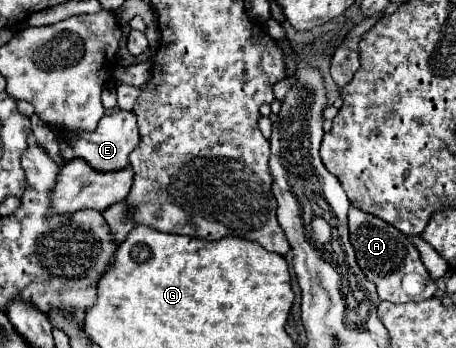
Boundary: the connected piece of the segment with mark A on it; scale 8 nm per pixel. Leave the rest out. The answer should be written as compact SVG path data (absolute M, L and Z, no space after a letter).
M354 205L350 207L348 219L350 219L350 243L356 251L356 261L366 279L376 285L378 297L382 301L408 303L434 297L438 287L430 279L424 263L420 261L418 249L412 245L412 239L408 235L402 235L396 227L390 227L388 223L374 215L356 211Z

